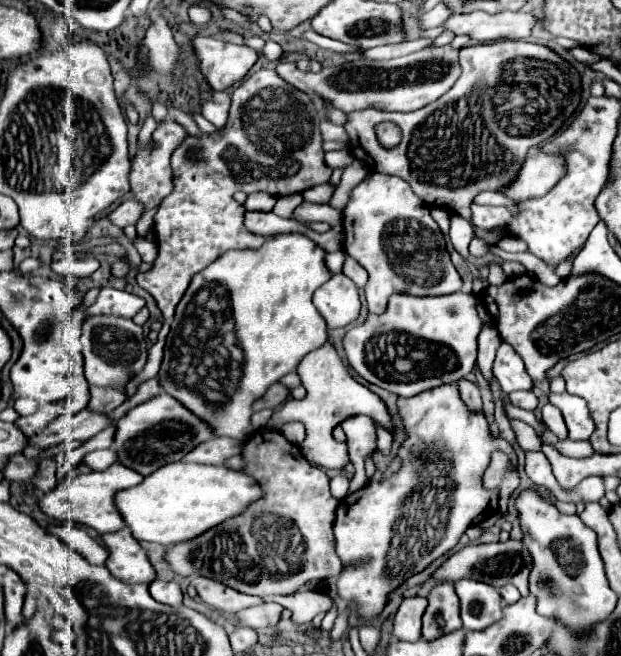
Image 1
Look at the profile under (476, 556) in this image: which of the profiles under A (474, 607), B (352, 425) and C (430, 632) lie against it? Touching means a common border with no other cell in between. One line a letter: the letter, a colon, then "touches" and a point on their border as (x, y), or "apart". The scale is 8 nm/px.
A: touches (478, 580)
B: apart
C: touches (447, 581)

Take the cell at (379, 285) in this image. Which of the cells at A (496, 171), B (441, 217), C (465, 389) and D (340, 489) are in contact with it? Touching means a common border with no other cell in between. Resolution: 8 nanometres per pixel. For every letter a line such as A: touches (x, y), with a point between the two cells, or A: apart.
A: touches (406, 182)
B: touches (435, 222)
C: apart
D: apart

